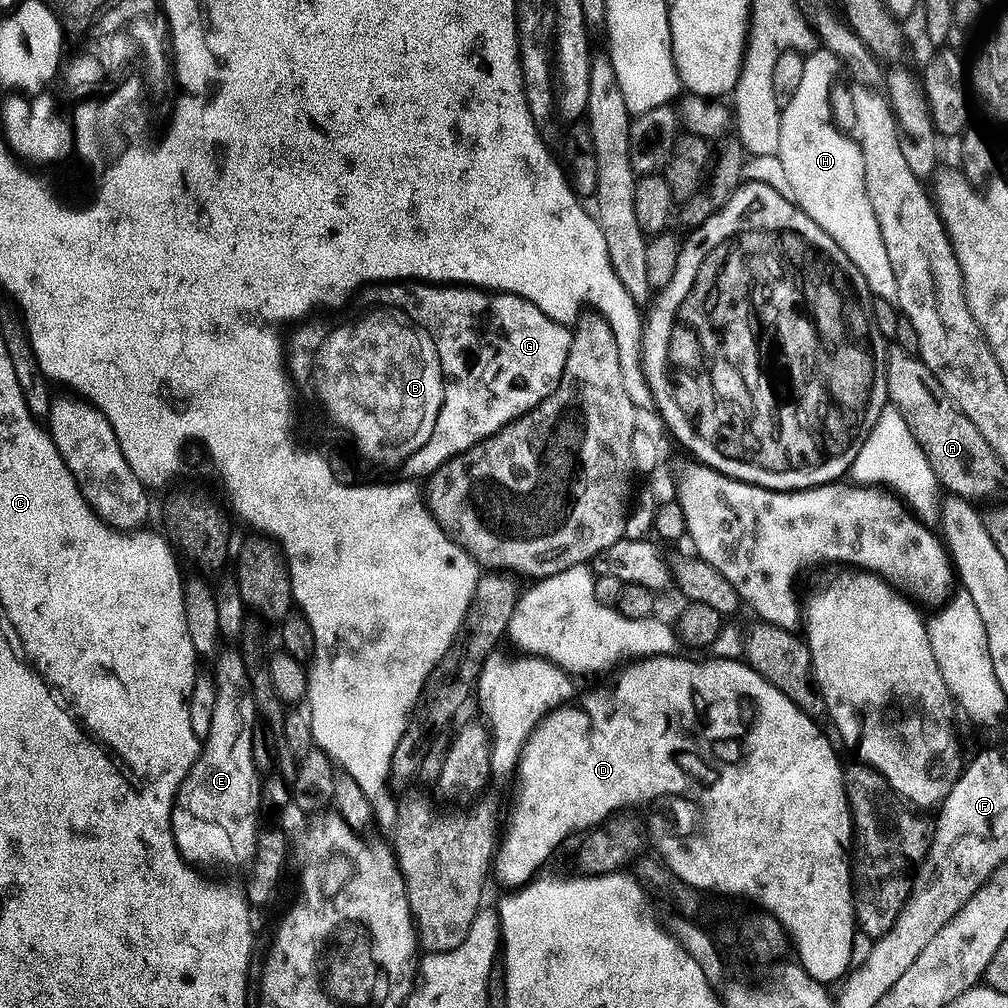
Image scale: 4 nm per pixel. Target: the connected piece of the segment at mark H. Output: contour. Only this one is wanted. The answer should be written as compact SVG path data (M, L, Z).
M817 50L805 59L802 83L782 108L782 138L778 155L795 191L796 207L818 222L818 226L822 226L822 230L842 246L844 256L858 266L877 301L885 300L896 306L900 303L898 280L894 278L894 266L889 265L885 254L874 206L870 206L870 198L866 194L862 147L851 135L832 125L832 83L839 68L842 68L841 61L823 50Z

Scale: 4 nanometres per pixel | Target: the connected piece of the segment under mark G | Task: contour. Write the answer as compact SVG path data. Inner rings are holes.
M397 282L387 285L386 309L406 330L428 336L438 360L442 386L442 398L430 436L422 446L400 460L398 472L405 481L420 482L431 478L455 456L466 454L466 450L498 434L507 424L513 424L519 416L537 408L564 377L573 333L521 296L499 290L481 290L475 286Z

